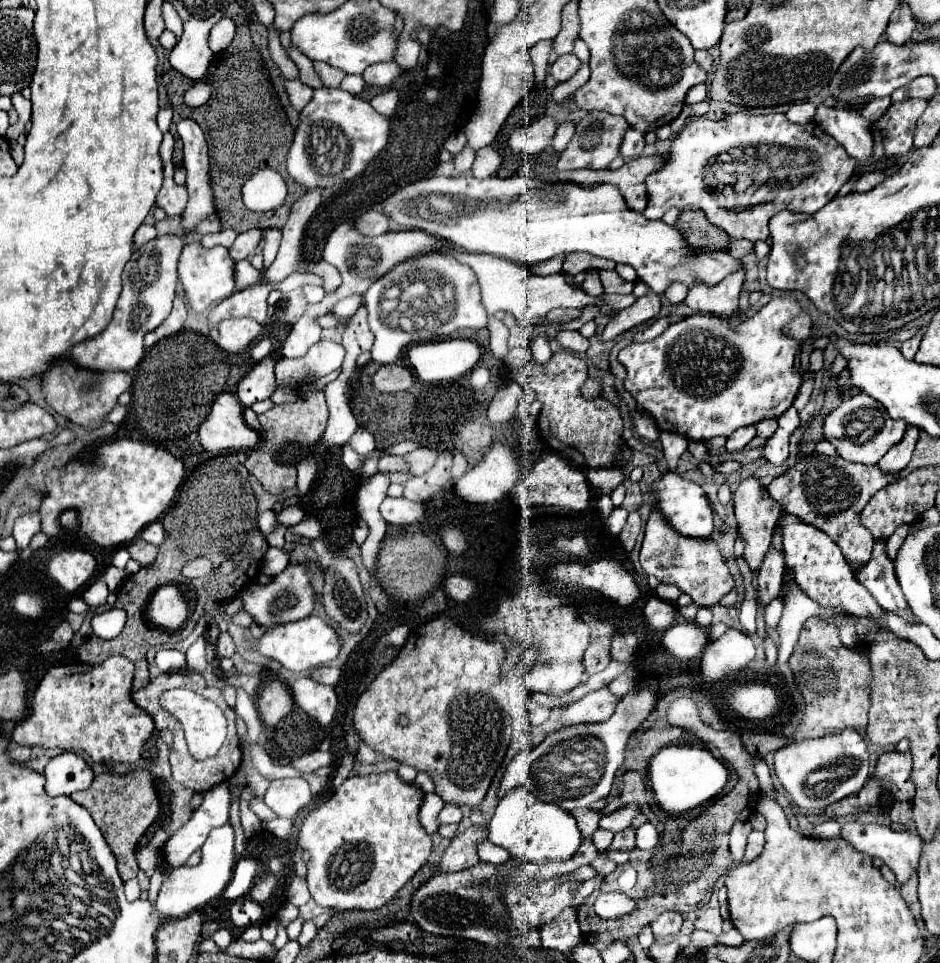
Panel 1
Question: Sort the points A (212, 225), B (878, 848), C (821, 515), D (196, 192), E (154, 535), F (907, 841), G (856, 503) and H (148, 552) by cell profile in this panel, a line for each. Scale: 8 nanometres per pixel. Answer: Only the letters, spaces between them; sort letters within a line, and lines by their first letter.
A
B F
C G
D
E
H

